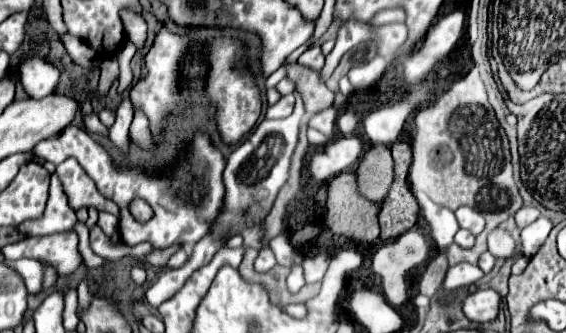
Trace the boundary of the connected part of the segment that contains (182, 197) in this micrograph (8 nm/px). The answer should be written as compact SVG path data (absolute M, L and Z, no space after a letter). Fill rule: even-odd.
M67 127L59 139L47 139L39 143L33 153L43 159L51 161L55 165L63 163L65 159L73 157L79 161L86 173L93 179L97 189L105 193L105 197L113 199L121 207L121 239L125 245L137 245L141 241L149 241L159 249L165 249L173 243L197 243L203 233L207 233L209 223L215 219L215 213L219 213L219 207L223 203L223 183L221 183L221 173L225 167L223 155L205 139L205 135L197 135L186 149L186 153L181 154L178 162L172 169L169 177L149 177L141 171L115 171L109 159L109 153L91 139L91 135L85 129L79 127ZM133 199L145 199L151 209L153 217L145 223L137 221L131 211L129 203Z

